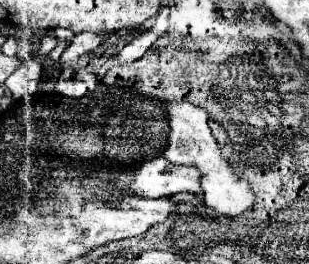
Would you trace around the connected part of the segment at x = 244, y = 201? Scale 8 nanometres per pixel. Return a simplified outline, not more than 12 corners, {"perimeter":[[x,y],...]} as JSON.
{"perimeter":[[170,101],[162,157],[204,173],[204,205],[244,217],[256,197],[232,171],[208,113]]}

